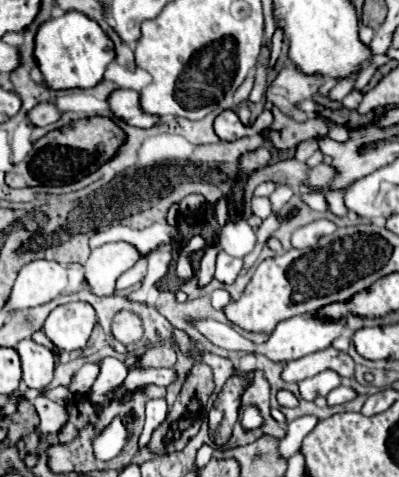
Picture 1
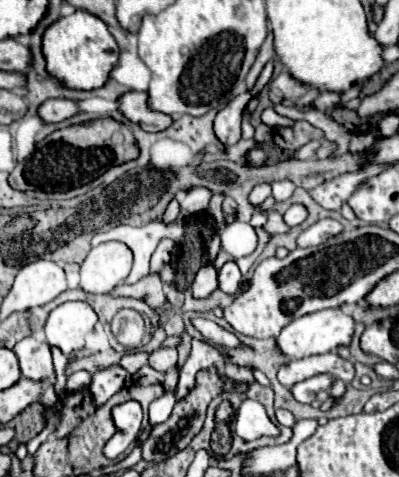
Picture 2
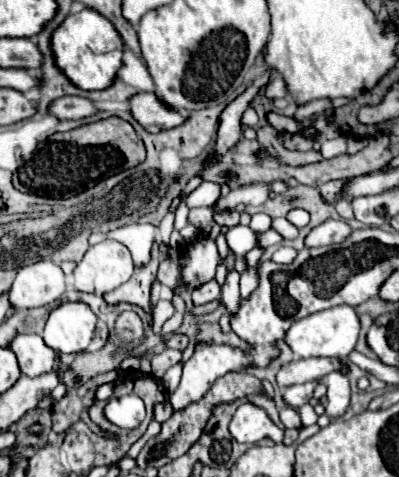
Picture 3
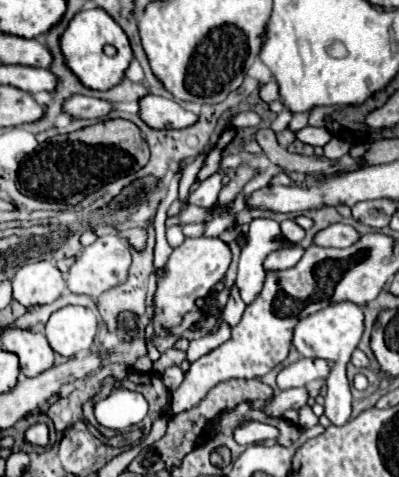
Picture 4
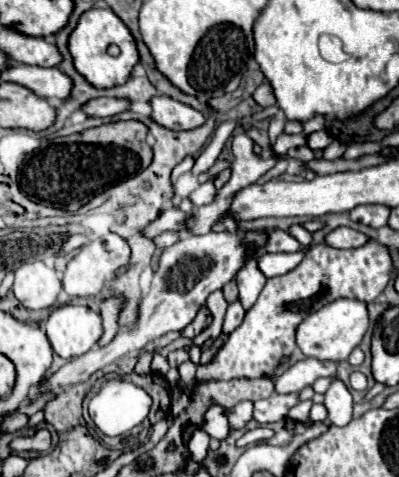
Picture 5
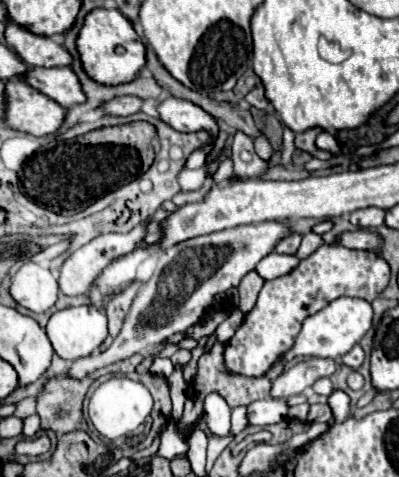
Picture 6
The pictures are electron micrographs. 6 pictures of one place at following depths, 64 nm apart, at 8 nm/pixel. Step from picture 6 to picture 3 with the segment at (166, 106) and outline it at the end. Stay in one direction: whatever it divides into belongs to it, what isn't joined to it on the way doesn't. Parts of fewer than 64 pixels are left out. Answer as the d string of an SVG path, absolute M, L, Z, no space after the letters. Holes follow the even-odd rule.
M140 92L128 100L132 116L148 130L148 132L162 132L164 126L180 126L186 116L178 114L176 110L168 110L152 92Z

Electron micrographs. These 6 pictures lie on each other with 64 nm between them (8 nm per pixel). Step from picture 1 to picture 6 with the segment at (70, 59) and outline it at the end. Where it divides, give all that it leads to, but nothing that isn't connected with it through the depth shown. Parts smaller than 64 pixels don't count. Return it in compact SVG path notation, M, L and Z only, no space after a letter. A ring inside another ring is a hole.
M94 8L92 12L88 12L76 38L76 50L80 54L84 72L88 72L88 76L92 76L92 80L96 80L98 84L112 86L112 84L132 82L138 70L146 64L144 44L140 42L132 24L118 10ZM118 46L122 48L120 54L116 52Z

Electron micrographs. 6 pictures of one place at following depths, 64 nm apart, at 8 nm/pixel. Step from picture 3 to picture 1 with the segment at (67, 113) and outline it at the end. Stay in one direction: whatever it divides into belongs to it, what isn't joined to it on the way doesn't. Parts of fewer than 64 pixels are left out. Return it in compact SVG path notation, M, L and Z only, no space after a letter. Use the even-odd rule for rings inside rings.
M50 102L38 104L28 112L28 120L32 126L48 126L48 124L56 122L58 118L60 118L60 112Z

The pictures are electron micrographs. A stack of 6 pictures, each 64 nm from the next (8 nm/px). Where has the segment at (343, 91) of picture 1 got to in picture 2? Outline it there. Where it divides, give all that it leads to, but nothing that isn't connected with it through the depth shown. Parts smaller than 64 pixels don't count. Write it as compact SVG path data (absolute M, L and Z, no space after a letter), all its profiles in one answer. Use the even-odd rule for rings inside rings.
M322 92L322 94L314 100L314 104L316 104L318 110L326 112L326 110L330 110L330 108L334 108L334 106L340 104L340 92Z

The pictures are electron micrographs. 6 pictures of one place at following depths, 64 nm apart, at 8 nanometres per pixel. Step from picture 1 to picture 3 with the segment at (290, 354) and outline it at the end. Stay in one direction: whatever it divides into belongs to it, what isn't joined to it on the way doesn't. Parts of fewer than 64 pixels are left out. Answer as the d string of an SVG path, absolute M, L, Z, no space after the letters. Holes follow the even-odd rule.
M336 306L336 308L328 308L324 312L306 316L302 320L296 320L292 324L292 328L288 328L284 342L290 346L290 350L298 358L332 356L332 358L344 360L354 350L358 332L360 332L360 322L358 322L358 314L354 312L354 308L352 306Z

